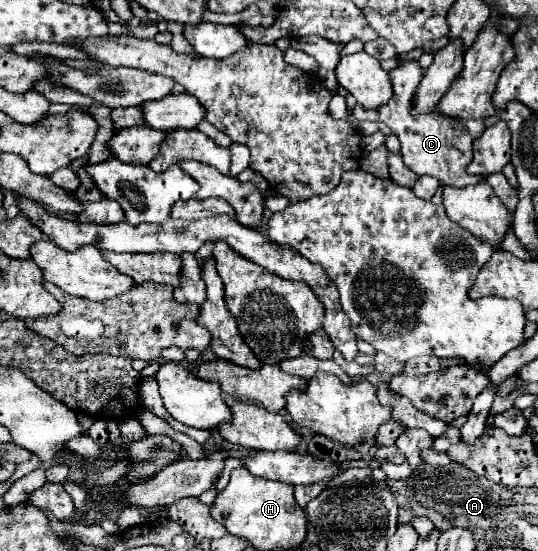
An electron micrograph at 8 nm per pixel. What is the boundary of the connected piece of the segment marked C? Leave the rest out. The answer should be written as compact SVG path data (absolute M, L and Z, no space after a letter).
M415 60L411 62L401 62L399 68L391 70L391 82L393 82L393 98L389 104L385 104L379 110L379 120L391 128L391 132L399 138L401 142L401 156L405 166L409 166L417 176L433 176L437 178L443 186L469 186L469 184L479 184L485 180L485 176L471 176L467 174L467 166L471 162L471 144L469 136L465 132L455 130L451 120L441 120L437 116L437 110L433 116L411 116L411 98L417 90L417 84L423 76L423 70Z

